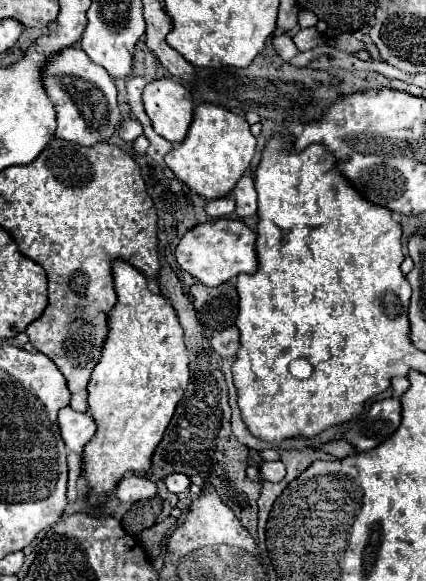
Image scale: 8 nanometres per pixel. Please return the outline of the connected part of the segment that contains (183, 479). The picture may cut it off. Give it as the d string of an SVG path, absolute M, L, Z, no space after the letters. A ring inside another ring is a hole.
M169 474L167 478L165 478L165 486L167 486L167 490L171 492L171 494L183 494L183 492L187 492L189 490L189 484L191 484L191 480L189 480L189 476L187 474Z

